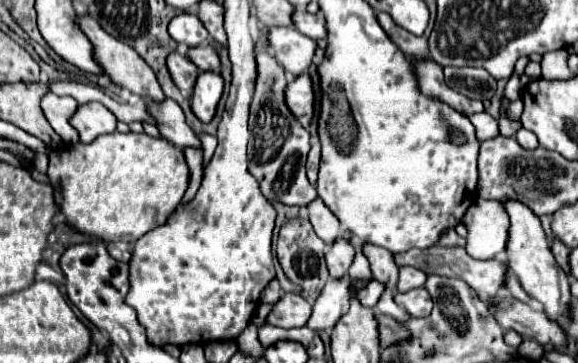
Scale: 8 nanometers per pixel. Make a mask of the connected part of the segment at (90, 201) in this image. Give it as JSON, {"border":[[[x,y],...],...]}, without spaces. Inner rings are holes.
{"border":[[[109,133],[93,143],[77,143],[49,153],[49,171],[51,183],[57,187],[55,199],[65,213],[67,221],[81,233],[111,241],[137,241],[147,231],[165,225],[167,219],[175,213],[175,207],[181,203],[187,185],[189,185],[189,167],[183,155],[183,149],[175,147],[167,139],[155,139],[147,133]]]}

